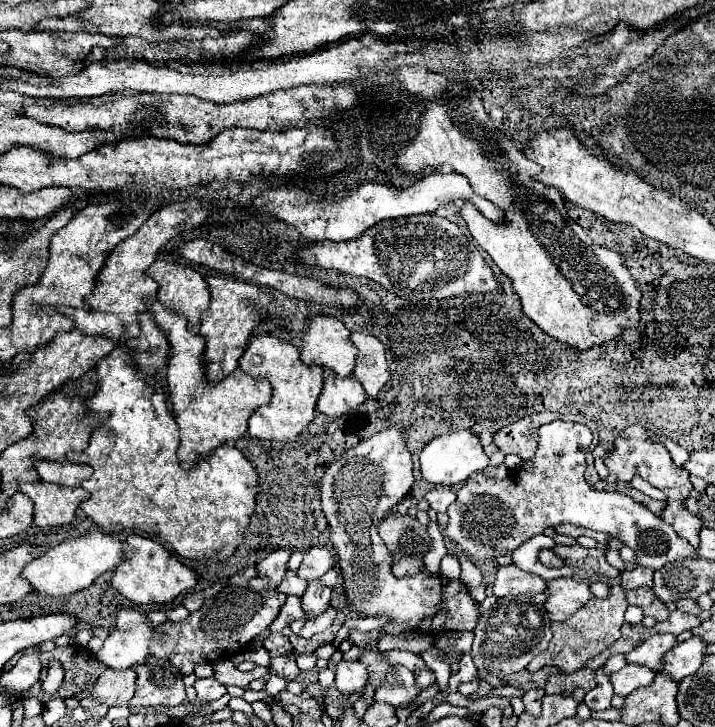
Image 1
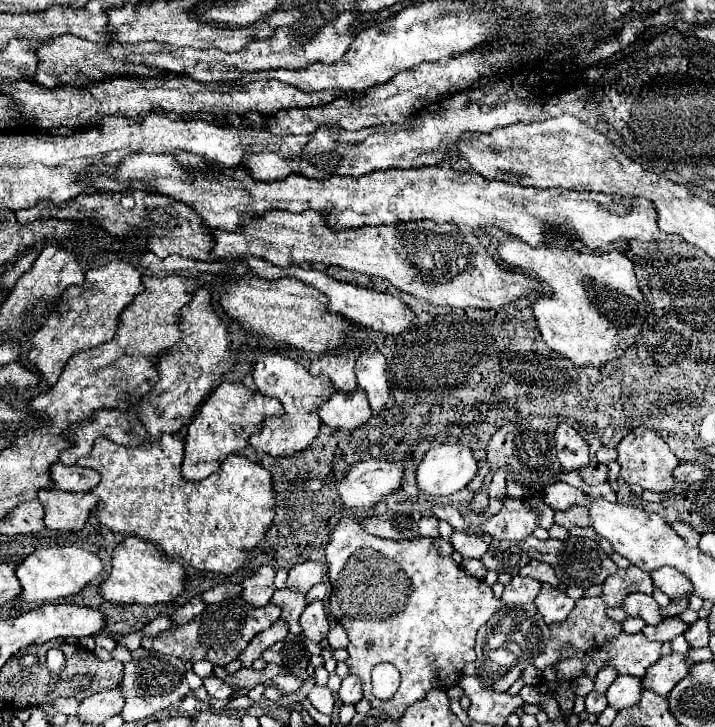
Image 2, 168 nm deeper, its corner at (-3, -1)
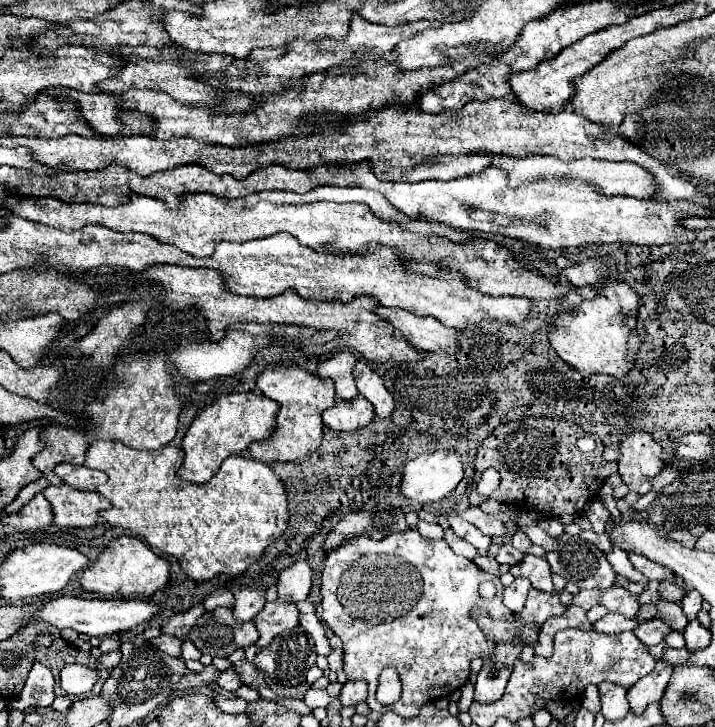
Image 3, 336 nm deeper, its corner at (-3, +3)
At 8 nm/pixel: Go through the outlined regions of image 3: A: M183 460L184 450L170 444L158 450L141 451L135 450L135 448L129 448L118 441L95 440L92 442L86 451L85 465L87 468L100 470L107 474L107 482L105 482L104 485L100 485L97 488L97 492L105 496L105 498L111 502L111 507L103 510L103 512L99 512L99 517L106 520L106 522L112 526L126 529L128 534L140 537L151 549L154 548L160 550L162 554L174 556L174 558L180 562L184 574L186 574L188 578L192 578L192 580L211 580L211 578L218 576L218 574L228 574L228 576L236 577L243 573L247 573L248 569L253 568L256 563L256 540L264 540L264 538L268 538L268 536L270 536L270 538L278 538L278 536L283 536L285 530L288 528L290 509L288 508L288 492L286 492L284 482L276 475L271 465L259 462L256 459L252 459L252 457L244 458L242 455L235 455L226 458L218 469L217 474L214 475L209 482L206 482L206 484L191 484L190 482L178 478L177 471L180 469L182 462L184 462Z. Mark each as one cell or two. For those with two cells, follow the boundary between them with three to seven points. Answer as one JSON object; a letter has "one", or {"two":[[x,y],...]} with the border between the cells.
{"A":"one"}

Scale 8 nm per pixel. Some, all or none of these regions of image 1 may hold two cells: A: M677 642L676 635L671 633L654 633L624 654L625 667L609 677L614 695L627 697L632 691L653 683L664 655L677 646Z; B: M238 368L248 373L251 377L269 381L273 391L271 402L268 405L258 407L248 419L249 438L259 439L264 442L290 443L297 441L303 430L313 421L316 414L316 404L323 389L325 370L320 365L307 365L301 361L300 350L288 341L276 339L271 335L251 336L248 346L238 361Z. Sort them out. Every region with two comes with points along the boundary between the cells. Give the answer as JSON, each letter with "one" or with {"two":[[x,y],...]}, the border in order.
{"A":{"two":[[626,664],[640,664],[655,672]]},"B":"one"}

